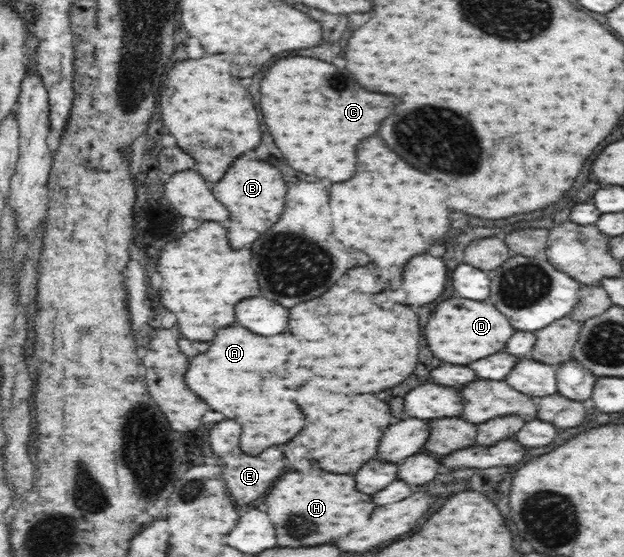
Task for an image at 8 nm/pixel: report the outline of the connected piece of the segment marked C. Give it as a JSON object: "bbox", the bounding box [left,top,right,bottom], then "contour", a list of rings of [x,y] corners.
{"bbox":[260,56,400,182],"contour":[[[290,56],[272,64],[262,78],[260,94],[264,122],[288,164],[298,172],[328,178],[332,182],[346,182],[354,176],[358,142],[372,136],[380,128],[380,122],[394,110],[394,104],[400,102],[398,98],[390,98],[388,94],[374,94],[364,90],[346,68],[336,68],[328,62],[308,56]]]}

